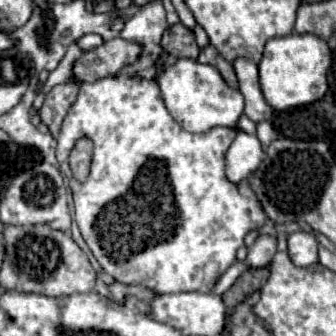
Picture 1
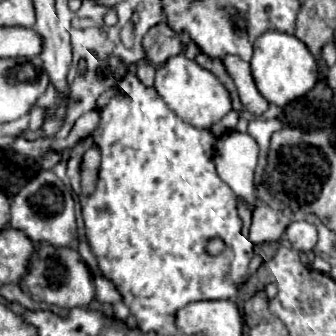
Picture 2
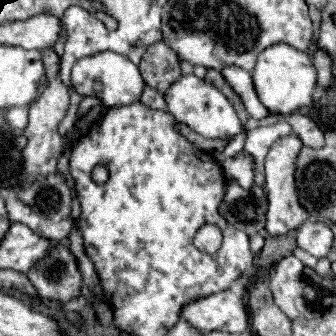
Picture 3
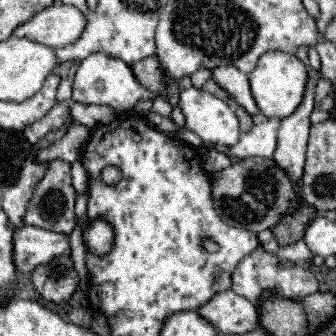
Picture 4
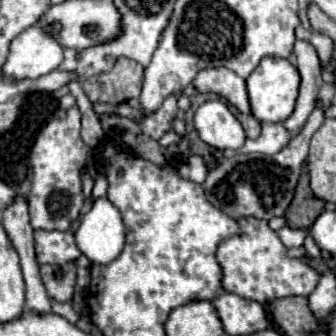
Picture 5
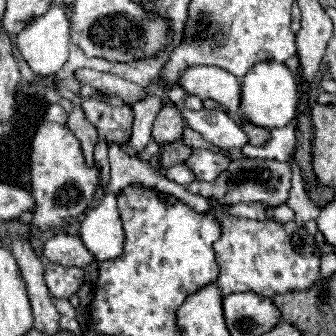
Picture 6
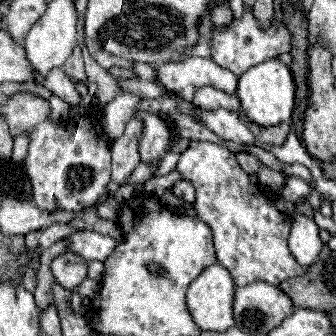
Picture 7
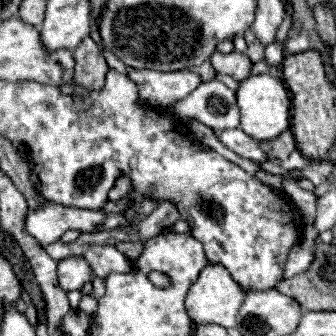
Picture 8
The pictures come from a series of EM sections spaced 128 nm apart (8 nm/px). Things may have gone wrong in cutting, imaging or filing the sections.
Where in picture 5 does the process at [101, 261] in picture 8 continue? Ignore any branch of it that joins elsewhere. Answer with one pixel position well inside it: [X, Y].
[52, 247]

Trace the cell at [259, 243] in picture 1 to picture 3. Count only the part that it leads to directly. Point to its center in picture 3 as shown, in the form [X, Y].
[285, 212]

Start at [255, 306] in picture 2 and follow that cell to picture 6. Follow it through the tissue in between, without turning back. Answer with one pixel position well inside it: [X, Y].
[320, 312]

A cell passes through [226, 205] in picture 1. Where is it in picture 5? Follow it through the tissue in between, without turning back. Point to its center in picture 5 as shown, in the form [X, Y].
[172, 232]

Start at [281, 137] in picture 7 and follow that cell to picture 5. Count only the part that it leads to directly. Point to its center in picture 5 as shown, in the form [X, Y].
[252, 127]

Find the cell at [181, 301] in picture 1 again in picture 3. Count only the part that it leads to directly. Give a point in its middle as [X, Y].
[226, 312]

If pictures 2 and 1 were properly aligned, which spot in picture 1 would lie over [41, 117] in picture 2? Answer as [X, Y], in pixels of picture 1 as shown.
[35, 109]

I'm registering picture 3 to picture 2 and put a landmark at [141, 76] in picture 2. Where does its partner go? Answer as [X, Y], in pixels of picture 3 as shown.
[147, 84]

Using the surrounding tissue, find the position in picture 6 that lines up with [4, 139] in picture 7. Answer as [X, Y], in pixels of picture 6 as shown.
[7, 131]

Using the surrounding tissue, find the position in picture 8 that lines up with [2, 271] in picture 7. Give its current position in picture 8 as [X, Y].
[5, 263]

